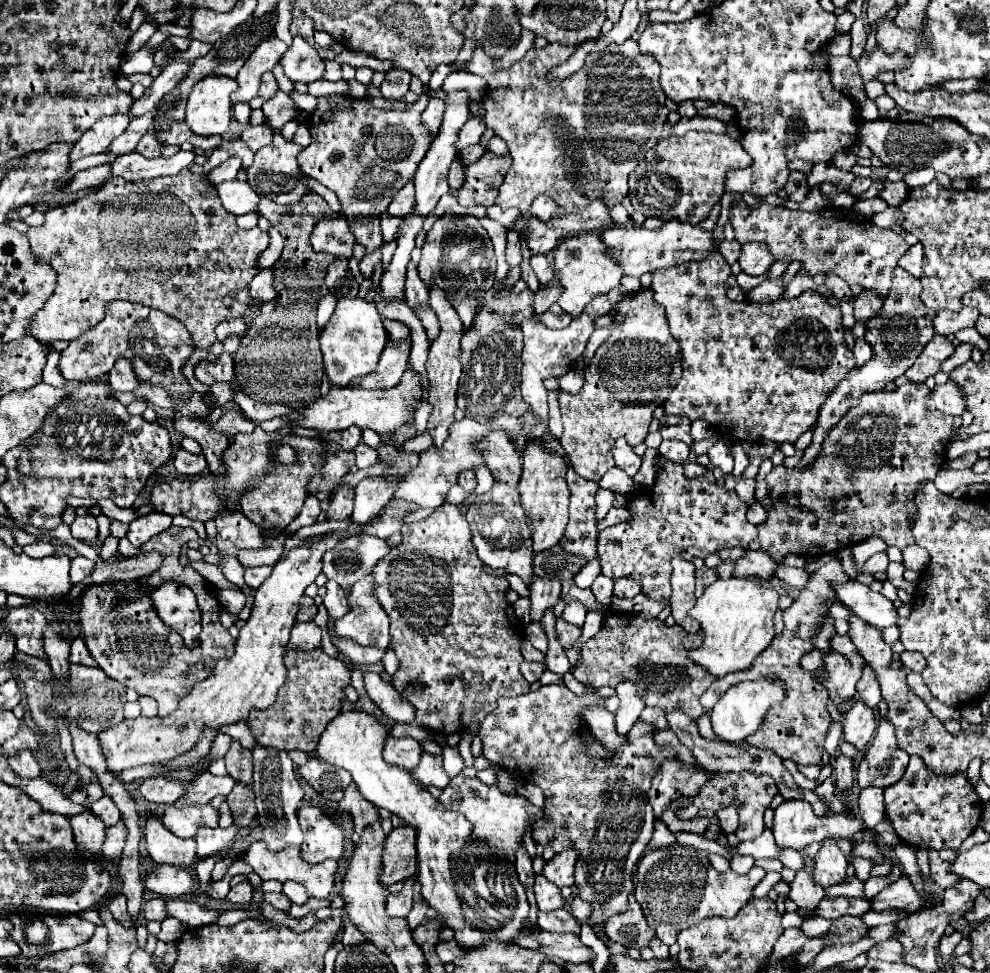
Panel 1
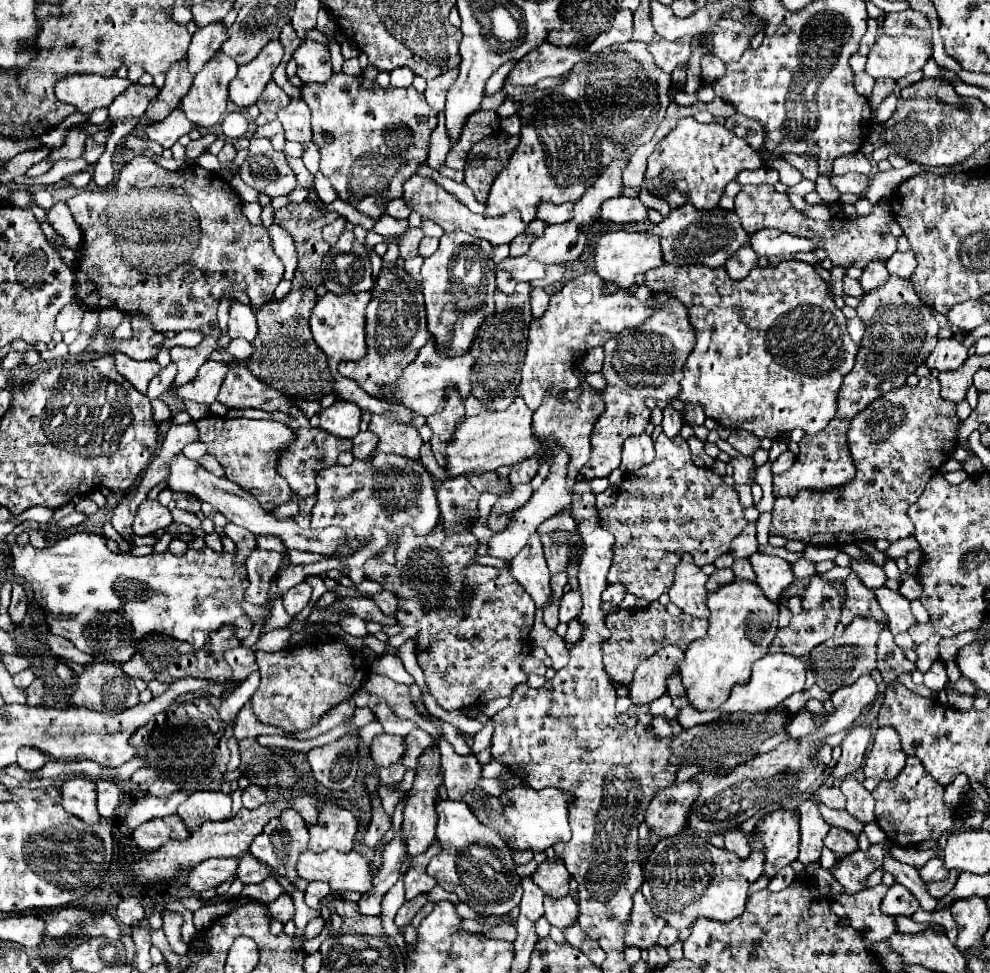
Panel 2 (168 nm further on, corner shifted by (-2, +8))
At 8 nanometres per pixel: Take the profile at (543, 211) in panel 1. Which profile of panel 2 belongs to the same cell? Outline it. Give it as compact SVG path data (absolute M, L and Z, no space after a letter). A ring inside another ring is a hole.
M542 204L538 208L538 218L544 220L546 224L558 224L558 222L568 222L572 218L568 204L562 204L562 206L556 206L556 204Z

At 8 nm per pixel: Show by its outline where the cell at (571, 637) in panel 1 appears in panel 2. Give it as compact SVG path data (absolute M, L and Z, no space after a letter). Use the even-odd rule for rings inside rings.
M570 590L560 600L560 622L570 622L580 614L582 594L580 590Z

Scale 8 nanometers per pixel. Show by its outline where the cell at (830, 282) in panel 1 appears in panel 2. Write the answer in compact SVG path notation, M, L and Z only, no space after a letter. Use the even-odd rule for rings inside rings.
M850 276L844 278L844 292L850 294L850 296L856 296L856 298L862 298L864 296L864 288L860 286L858 280L852 280Z

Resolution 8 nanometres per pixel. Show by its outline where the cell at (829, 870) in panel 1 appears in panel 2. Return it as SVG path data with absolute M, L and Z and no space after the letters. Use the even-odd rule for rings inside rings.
M884 842L884 844L870 846L866 852L856 850L846 858L842 858L838 868L832 870L832 876L842 884L844 894L856 894L864 890L868 876L874 870L882 868L888 850L890 850L890 844Z

